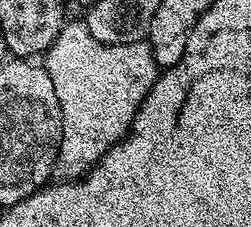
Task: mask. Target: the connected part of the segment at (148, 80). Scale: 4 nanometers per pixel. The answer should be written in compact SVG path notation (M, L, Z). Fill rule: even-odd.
M83 21L64 22L53 45L45 53L45 66L49 73L49 81L53 81L53 89L57 92L57 101L61 105L63 118L63 136L59 156L55 162L57 175L63 181L82 179L91 170L93 160L98 161L114 143L120 143L130 132L131 123L135 120L139 106L153 89L156 79L161 74L161 68L155 64L150 42L121 45L102 43L97 41L97 37L93 37L93 33Z

